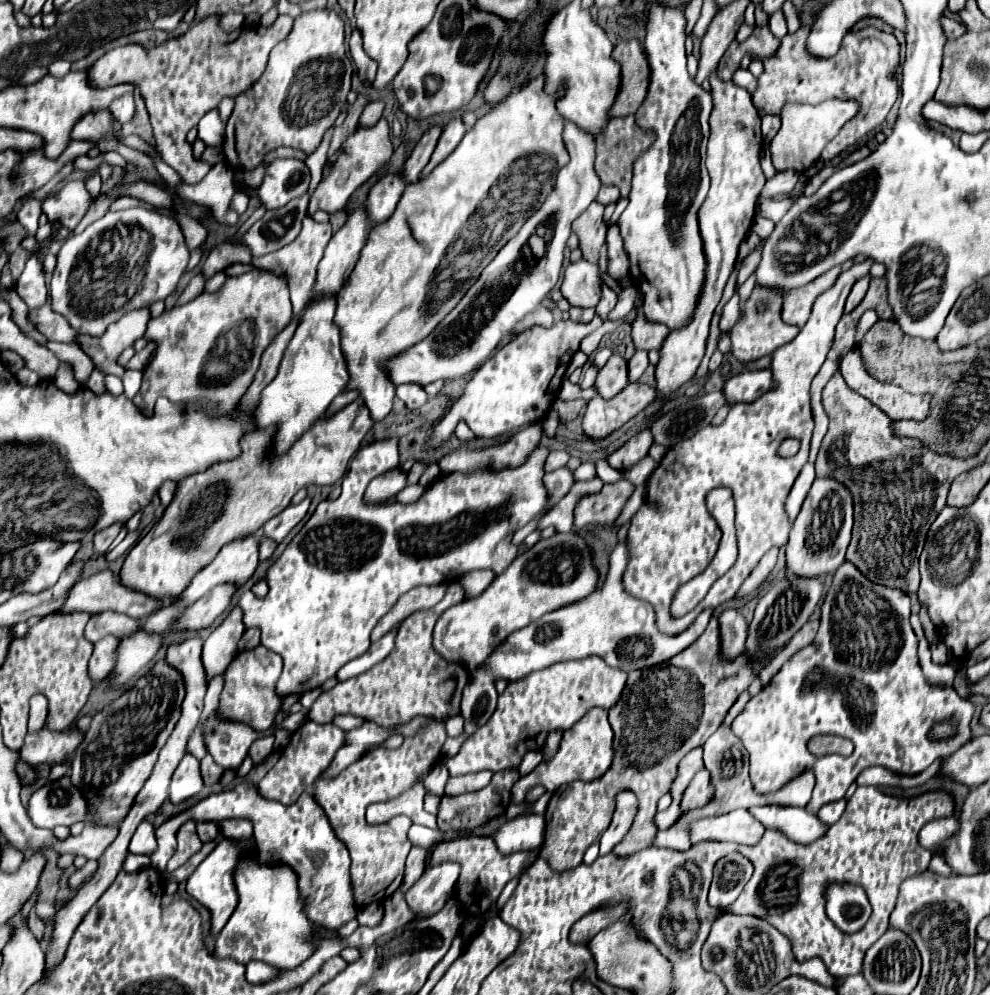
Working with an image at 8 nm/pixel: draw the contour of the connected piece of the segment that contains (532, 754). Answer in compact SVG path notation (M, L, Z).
M530 751L524 755L524 758L518 768L521 776L525 776L533 771L543 761L543 754L538 751Z

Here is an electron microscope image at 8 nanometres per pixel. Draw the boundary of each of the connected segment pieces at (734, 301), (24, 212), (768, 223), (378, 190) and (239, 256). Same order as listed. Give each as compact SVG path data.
M735 293L734 296L724 304L722 314L720 314L720 322L718 322L718 326L720 326L722 332L728 332L728 330L738 322L740 314L739 303L739 295Z
M26 198L22 200L22 210L18 214L18 221L27 230L28 235L35 237L36 230L38 230L38 218L40 218L40 202L38 200L32 200L32 198Z
M756 216L756 218L754 218L752 232L756 232L760 238L768 238L772 230L774 230L774 222L772 222L772 220L762 218L762 216Z
M386 174L370 188L366 206L368 206L368 218L372 226L392 216L404 188L406 188L406 182L402 180L400 174Z
M220 244L208 252L200 272L204 278L210 278L216 272L222 272L230 264L236 264L236 262L238 264L250 264L250 258L252 258L252 254L244 244L240 248L232 246L232 244Z

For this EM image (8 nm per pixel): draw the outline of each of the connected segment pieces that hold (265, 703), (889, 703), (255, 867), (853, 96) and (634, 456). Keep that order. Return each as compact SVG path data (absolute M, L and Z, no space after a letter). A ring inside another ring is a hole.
M264 646L238 652L238 656L232 660L232 664L224 672L224 688L222 688L220 704L218 704L220 718L248 724L254 732L268 730L274 724L282 706L282 698L274 692L280 672L282 672L280 656L276 656L276 652L270 652Z
M844 562L832 580L830 592L822 604L820 630L814 642L800 652L796 652L780 672L770 680L766 688L760 690L744 708L744 712L732 722L734 734L740 738L748 752L750 760L750 780L754 790L760 794L774 792L782 788L792 778L800 776L806 770L812 770L816 776L816 786L812 800L806 810L816 814L820 806L828 802L842 800L850 784L858 778L864 768L884 766L902 776L916 776L924 772L934 760L948 758L962 744L972 740L970 720L974 716L974 704L970 700L960 700L954 688L946 684L930 684L918 664L918 638L910 626L910 598L908 594L876 586L866 580L860 570ZM946 716L958 718L956 736L944 742L930 742L930 728L944 720ZM816 734L844 736L852 740L854 752L848 758L830 754L824 758L814 758L808 752L808 740Z
M246 856L236 872L236 890L240 902L216 938L216 958L234 958L240 964L248 964L250 958L262 958L262 962L280 968L294 970L316 950L314 936L316 924L306 916L304 902L298 892L296 874L290 868L268 868L258 862L256 856Z
M802 26L798 32L784 36L776 56L764 60L764 72L758 78L758 90L752 100L760 116L780 114L780 108L786 102L818 104L830 98L856 100L860 104L858 116L848 126L844 126L822 152L822 160L832 160L886 120L898 98L896 72L900 60L900 44L892 34L880 32L876 28L864 28L860 32L848 32L842 40L840 52L834 58L810 58L804 52L808 32L810 28Z
M648 430L636 434L634 438L630 438L620 450L616 450L610 458L608 458L608 464L616 470L626 470L634 464L638 464L650 450L652 446L652 434Z

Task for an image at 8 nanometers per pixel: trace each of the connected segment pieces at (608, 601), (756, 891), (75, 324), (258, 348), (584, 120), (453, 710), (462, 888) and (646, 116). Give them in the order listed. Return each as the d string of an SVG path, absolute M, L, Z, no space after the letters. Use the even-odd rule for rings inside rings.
M626 540L618 542L610 556L610 572L602 588L598 588L596 592L592 592L592 596L580 602L548 612L544 618L532 622L520 632L514 632L514 636L508 636L508 640L500 648L496 648L496 652L492 652L492 658L486 660L486 668L480 668L476 672L488 672L494 686L496 678L514 682L530 672L548 668L552 664L582 660L586 656L600 656L608 666L620 668L622 672L630 672L656 666L688 648L706 630L714 610L704 610L696 618L696 622L690 624L680 636L668 636L660 632L656 628L654 608L630 596L622 586L622 574L626 570L628 558L630 554Z
M860 786L860 792L854 792L852 798L848 800L848 806L846 806L842 818L830 826L826 836L822 836L820 840L816 840L808 846L788 840L784 834L780 834L780 830L766 832L762 836L762 842L758 842L754 846L752 856L748 856L748 860L754 864L754 874L752 874L750 882L744 886L737 901L726 908L722 914L730 912L734 915L752 915L764 918L768 924L772 924L774 928L778 928L782 934L786 934L790 938L792 950L794 950L794 956L798 962L810 960L810 958L820 958L824 962L826 970L834 978L846 978L852 974L860 974L866 950L884 934L884 930L888 926L888 918L896 905L898 886L902 884L902 878L906 880L908 876L914 876L916 872L924 872L930 864L932 852L918 844L920 828L934 818L948 818L948 816L954 816L954 802L952 802L952 796L946 792L928 792L918 798L899 798L882 794L875 786ZM830 882L858 884L866 890L868 900L872 900L874 918L868 920L865 927L856 934L838 932L838 928L826 916L822 894Z
M144 206L108 212L108 216L90 224L82 234L72 234L60 248L58 264L50 282L52 310L62 314L76 332L102 336L106 328L112 322L118 322L126 312L150 306L158 300L166 300L184 274L188 258L190 254L184 244L182 230L174 218L150 212Z
M250 270L242 276L228 278L218 292L204 292L188 304L166 310L160 318L152 318L146 338L156 342L157 350L144 368L140 388L142 406L154 406L156 398L160 396L166 396L172 402L208 400L218 404L222 410L236 406L252 384L260 366L260 356L270 344L270 328L274 340L290 318L292 304L288 298L286 280L272 272L260 270ZM222 332L224 346L220 346ZM214 360L220 360L224 374L210 374Z
M570 4L568 8L564 8L564 12L556 14L556 20L552 20L552 24L548 24L548 32L544 34L544 48L546 48L546 80L548 80L546 92L554 94L558 86L564 82L566 96L558 100L558 112L566 120L582 128L584 132L598 138L608 126L608 118L610 118L608 110L614 104L614 98L618 96L618 88L620 88L620 64L612 60L612 42L608 40L606 32L592 22L590 12L582 12L580 4Z
M450 582L442 598L444 602L440 603L440 606L432 610L416 612L400 624L396 646L384 660L384 668L372 668L346 682L338 682L332 690L324 692L320 700L316 700L316 704L308 712L308 718L322 724L322 722L332 722L336 714L351 714L370 718L378 726L394 728L398 724L410 722L414 716L432 716L436 720L446 720L450 716L456 716L460 712L460 690L466 686L468 674L460 672L460 686L458 686L458 678L455 678L454 672L462 666L444 660L432 648L432 630L442 614L442 606L444 604L453 606L462 602L464 598L466 598L464 588L458 582Z
M480 836L480 838L464 838L464 840L442 841L434 844L428 851L426 856L425 868L432 868L434 864L438 864L444 860L456 860L462 866L458 884L456 884L456 892L460 902L466 906L466 910L470 914L484 914L492 902L498 900L502 888L506 886L508 880L512 880L514 876L518 876L522 872L524 864L530 864L538 858L538 850L532 852L516 852L516 854L500 854L494 848L494 840L488 836Z
M654 6L650 10L644 48L648 52L652 68L652 82L644 104L636 112L636 124L644 130L656 132L656 142L634 164L632 190L628 196L630 204L622 212L618 222L620 234L624 238L624 248L630 256L630 278L634 280L636 288L644 292L644 306L642 306L644 318L648 322L666 324L670 330L680 330L692 320L706 278L704 274L706 256L704 256L704 242L698 230L698 210L710 188L710 176L704 164L704 156L710 136L708 118L712 112L712 96L688 76L686 52L684 52L684 28L686 28L684 8L674 10L674 8Z

